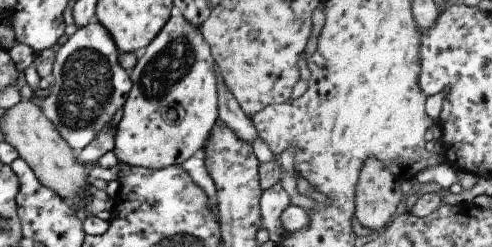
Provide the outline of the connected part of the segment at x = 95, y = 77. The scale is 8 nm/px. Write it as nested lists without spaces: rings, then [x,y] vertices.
[[[95,20],[89,21],[84,27],[78,27],[72,36],[59,42],[50,72],[52,75],[50,94],[44,97],[37,108],[48,118],[61,140],[64,140],[74,154],[85,148],[110,123],[115,112],[124,105],[131,90],[128,71],[118,65],[116,54],[116,48],[109,35]]]

